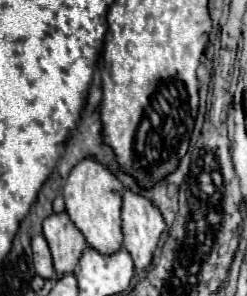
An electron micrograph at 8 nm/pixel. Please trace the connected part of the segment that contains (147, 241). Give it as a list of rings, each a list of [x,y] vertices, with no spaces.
[[[132,191],[124,193],[122,203],[122,231],[124,249],[134,261],[134,271],[142,273],[150,267],[160,235],[166,229],[160,211],[144,195]]]

